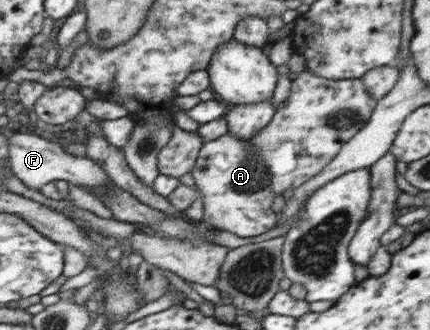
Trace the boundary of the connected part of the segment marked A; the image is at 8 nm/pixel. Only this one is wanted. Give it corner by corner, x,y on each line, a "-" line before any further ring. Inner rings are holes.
301,72
291,82
289,97
276,109
271,123
263,127
251,139
236,140
229,132
213,141
202,144
197,161
190,171
195,179
194,187
202,195
204,218
203,226
234,233
239,237
261,235
276,226
273,202
276,197
287,195
319,175
329,165
339,150
370,118
377,100
373,99
364,87
362,79
330,80
313,72

